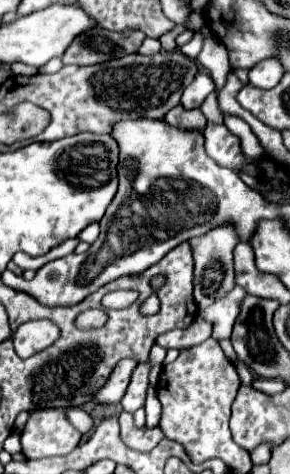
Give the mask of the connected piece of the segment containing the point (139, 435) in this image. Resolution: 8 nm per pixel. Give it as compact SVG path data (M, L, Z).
M124 411L118 421L120 421L120 437L130 449L150 452L164 438L160 427L156 427L156 429L136 429L134 421L132 421L132 413Z

